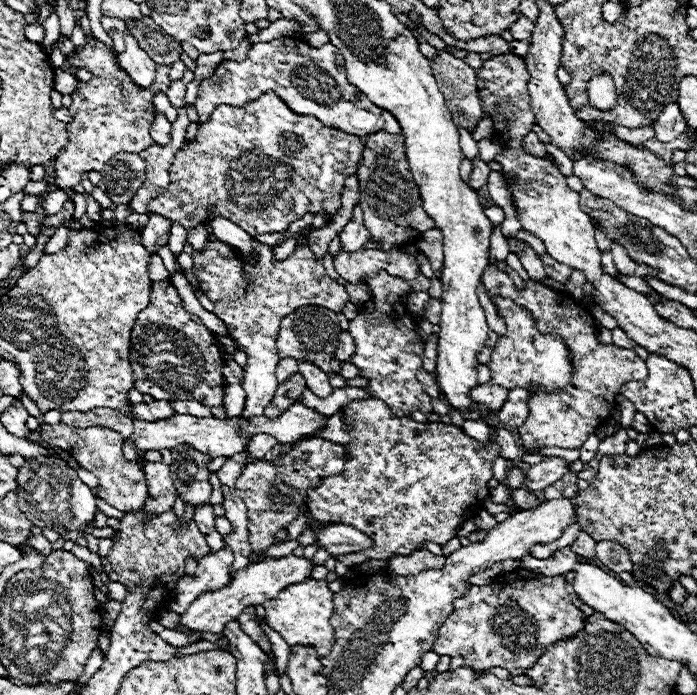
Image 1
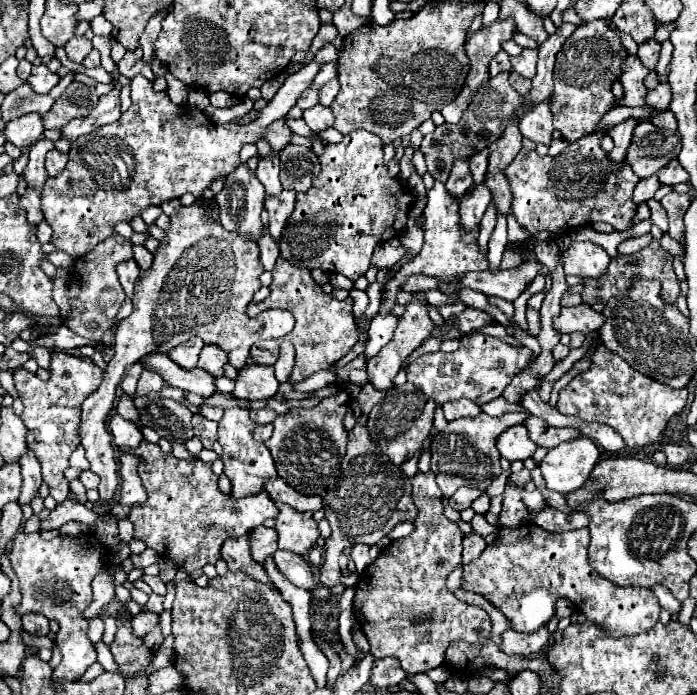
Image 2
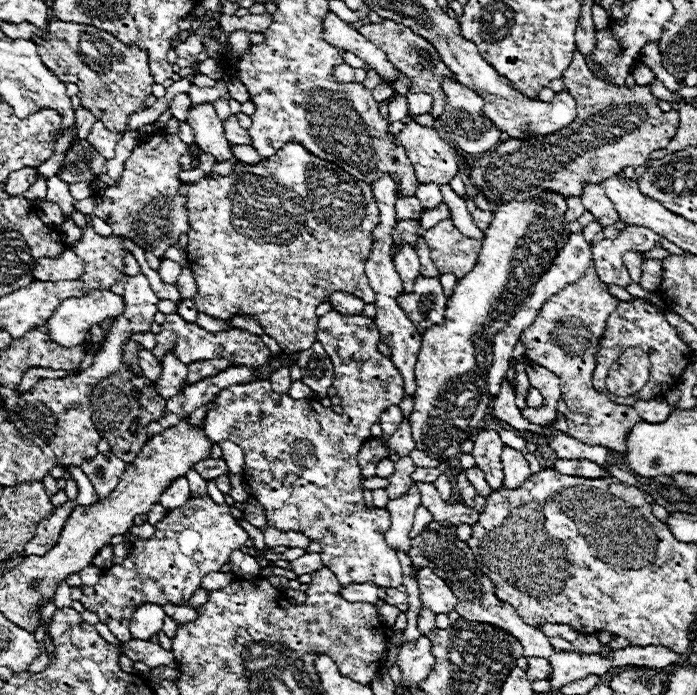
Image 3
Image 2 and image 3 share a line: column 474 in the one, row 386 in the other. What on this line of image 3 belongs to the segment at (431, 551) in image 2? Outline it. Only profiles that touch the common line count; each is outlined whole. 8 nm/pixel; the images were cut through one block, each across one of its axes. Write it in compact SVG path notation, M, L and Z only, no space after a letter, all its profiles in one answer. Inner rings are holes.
M640 347L625 349L610 366L606 388L616 396L636 394L650 378L650 358Z

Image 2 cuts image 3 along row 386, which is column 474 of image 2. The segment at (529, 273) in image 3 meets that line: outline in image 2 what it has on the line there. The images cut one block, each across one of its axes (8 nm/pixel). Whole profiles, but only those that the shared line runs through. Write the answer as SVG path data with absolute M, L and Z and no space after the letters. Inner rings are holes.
M480 412L480 416L474 416L474 418L460 418L460 420L448 422L448 426L440 434L436 434L432 440L432 472L436 474L442 494L448 498L460 486L472 486L472 488L486 490L490 482L502 472L496 438L504 430L516 424L522 424L524 420L528 420L524 412L504 414L500 418L492 418Z

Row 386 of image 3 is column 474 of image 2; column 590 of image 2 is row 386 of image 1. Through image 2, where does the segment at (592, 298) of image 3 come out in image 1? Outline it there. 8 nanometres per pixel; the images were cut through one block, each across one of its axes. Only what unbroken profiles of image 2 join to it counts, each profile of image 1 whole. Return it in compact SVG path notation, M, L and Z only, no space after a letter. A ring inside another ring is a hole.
M494 262L488 264L482 276L484 288L488 296L510 298L516 304L528 308L536 320L536 328L544 334L562 336L568 342L574 362L572 382L560 394L532 394L528 400L530 414L526 422L518 428L520 444L524 448L540 448L540 446L558 446L558 448L580 448L588 436L610 418L610 410L616 408L616 394L622 384L630 380L644 380L648 376L646 362L628 348L618 348L613 344L602 344L596 338L596 320L574 300L566 300L562 292L550 290L542 284L528 280L524 290L516 290L512 280L494 268Z

